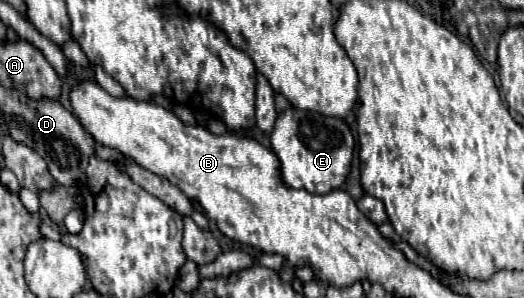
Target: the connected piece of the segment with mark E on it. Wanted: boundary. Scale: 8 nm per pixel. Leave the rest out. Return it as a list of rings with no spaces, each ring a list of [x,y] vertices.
[[[295,107],[285,109],[277,117],[271,133],[271,145],[281,161],[283,183],[293,189],[305,189],[319,195],[339,189],[345,183],[355,149],[353,133],[343,119]]]

